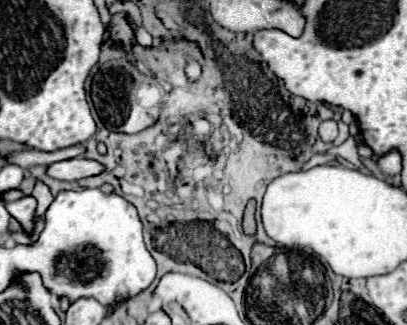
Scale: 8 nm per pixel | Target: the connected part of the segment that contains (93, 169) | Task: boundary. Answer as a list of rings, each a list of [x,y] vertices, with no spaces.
[[[72,158],[48,166],[48,176],[58,180],[82,180],[88,176],[98,176],[100,172],[104,172],[104,166],[88,158]]]

